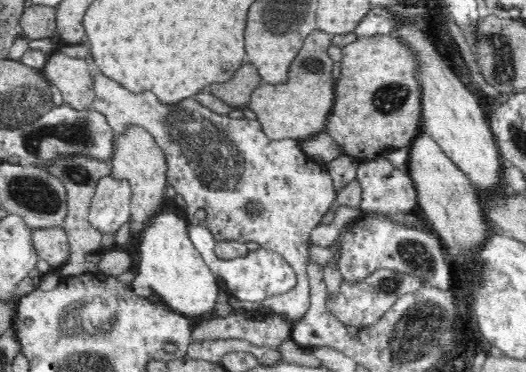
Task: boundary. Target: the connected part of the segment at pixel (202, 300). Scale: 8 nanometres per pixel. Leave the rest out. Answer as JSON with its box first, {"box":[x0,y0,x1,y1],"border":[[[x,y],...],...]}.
{"box":[132,205,221,322],"border":[[[165,205],[147,221],[147,227],[139,235],[137,255],[141,261],[137,261],[132,288],[140,296],[157,291],[161,301],[193,322],[215,315],[212,312],[221,282],[187,235],[187,219],[171,205]]]}

